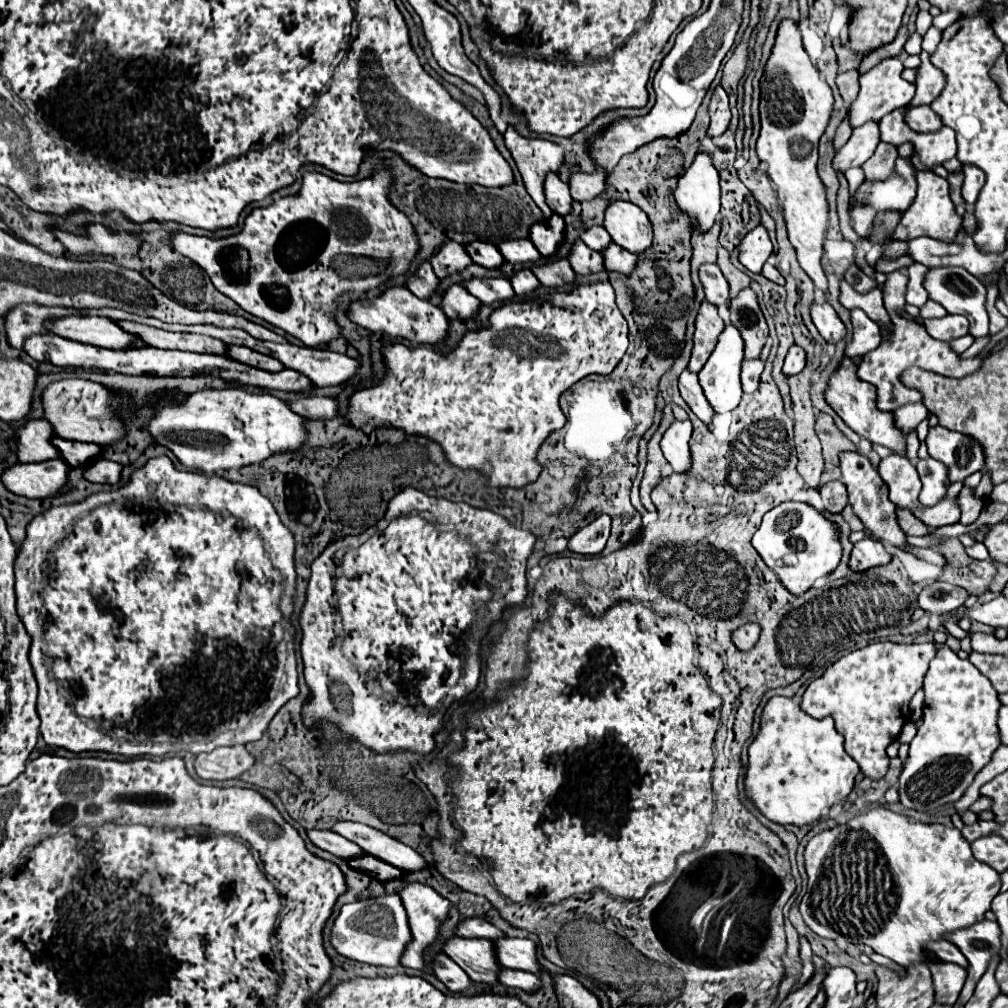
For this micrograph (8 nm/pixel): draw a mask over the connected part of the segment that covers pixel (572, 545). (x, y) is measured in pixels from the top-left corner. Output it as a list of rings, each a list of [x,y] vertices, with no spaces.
[[[602,514],[588,526],[580,528],[568,542],[568,550],[584,556],[596,556],[604,550],[610,536],[610,516]]]

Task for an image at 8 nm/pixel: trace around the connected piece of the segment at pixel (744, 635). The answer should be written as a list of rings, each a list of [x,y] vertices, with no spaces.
[[[756,622],[742,624],[732,632],[732,642],[736,644],[738,650],[750,650],[758,642],[758,638],[760,638],[760,626]]]

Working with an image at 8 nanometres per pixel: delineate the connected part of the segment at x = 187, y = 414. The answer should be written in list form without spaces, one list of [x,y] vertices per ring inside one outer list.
[[[238,386],[230,388],[204,388],[194,394],[188,394],[188,398],[180,404],[168,404],[160,408],[150,424],[146,426],[146,432],[154,438],[156,444],[166,446],[168,450],[174,452],[174,456],[184,464],[186,468],[194,468],[206,474],[216,474],[224,472],[230,468],[242,468],[248,464],[262,462],[270,458],[276,452],[284,450],[296,450],[300,444],[306,440],[306,428],[304,428],[304,418],[294,414],[288,404],[284,404],[280,398],[270,396],[270,394],[250,394]]]

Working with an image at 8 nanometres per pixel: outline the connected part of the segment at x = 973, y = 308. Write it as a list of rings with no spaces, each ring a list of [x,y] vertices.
[[[938,266],[938,268],[930,268],[924,276],[924,288],[928,292],[928,296],[938,302],[940,306],[946,308],[948,314],[962,314],[970,320],[972,324],[972,338],[982,338],[988,336],[988,314],[984,308],[986,302],[986,288],[978,282],[978,278],[974,278],[968,270],[958,268],[958,266]]]

